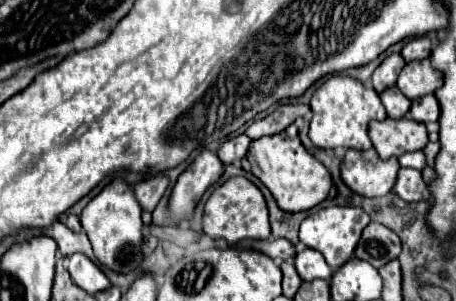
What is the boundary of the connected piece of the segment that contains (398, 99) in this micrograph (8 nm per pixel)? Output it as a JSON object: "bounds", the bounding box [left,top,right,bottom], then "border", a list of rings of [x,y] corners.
{"bounds":[381,87,411,119],"border":[[[389,87],[389,91],[383,91],[381,93],[381,101],[383,101],[383,105],[387,109],[387,115],[391,119],[405,117],[409,107],[411,107],[411,101],[397,87]]]}

